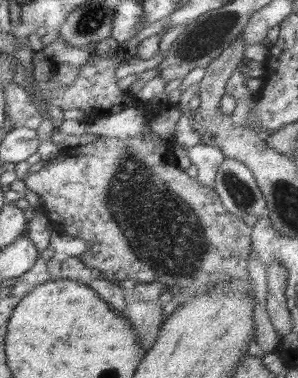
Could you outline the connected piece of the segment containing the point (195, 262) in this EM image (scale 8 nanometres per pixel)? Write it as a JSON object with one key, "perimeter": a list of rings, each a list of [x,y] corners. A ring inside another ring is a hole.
{"perimeter":[[[151,101],[142,104],[146,106],[146,132],[129,138],[96,139],[83,147],[77,145],[77,156],[65,152],[61,158],[48,161],[38,172],[28,173],[23,179],[27,189],[43,199],[41,210],[52,220],[56,230],[89,245],[79,259],[85,266],[100,270],[103,278],[116,283],[129,279],[138,284],[153,284],[155,281],[165,284],[167,290],[178,296],[177,306],[197,294],[217,289],[227,280],[237,280],[237,288],[231,290],[254,292],[247,270],[252,228],[224,208],[213,188],[202,186],[193,172],[181,169],[171,151],[171,140],[163,140],[150,128],[159,112],[170,108],[170,102],[154,109]]]}

